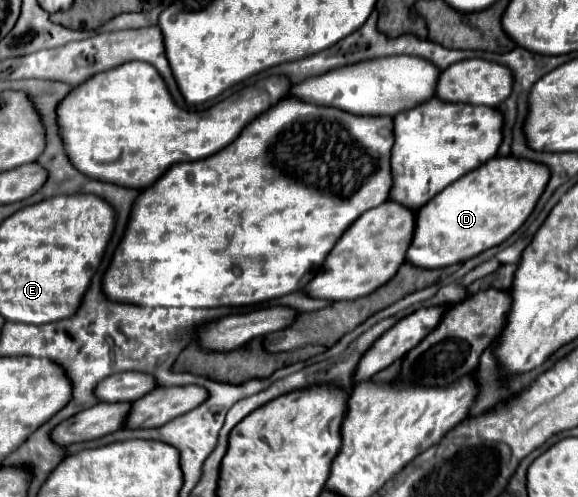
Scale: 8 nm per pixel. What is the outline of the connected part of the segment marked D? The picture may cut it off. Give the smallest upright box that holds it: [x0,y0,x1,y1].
[406,157,550,269]

